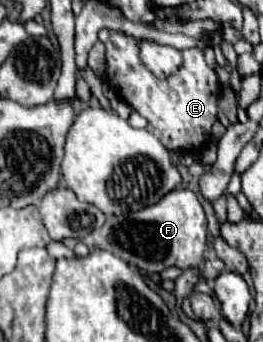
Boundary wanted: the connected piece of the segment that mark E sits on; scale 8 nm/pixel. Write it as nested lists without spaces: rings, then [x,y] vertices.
[[[110,34],[106,42],[106,78],[116,94],[120,94],[132,108],[148,120],[148,130],[172,152],[198,152],[210,140],[210,128],[218,116],[220,84],[216,72],[206,64],[200,48],[184,50],[182,68],[166,80],[152,76],[140,62],[138,40],[126,34]]]

